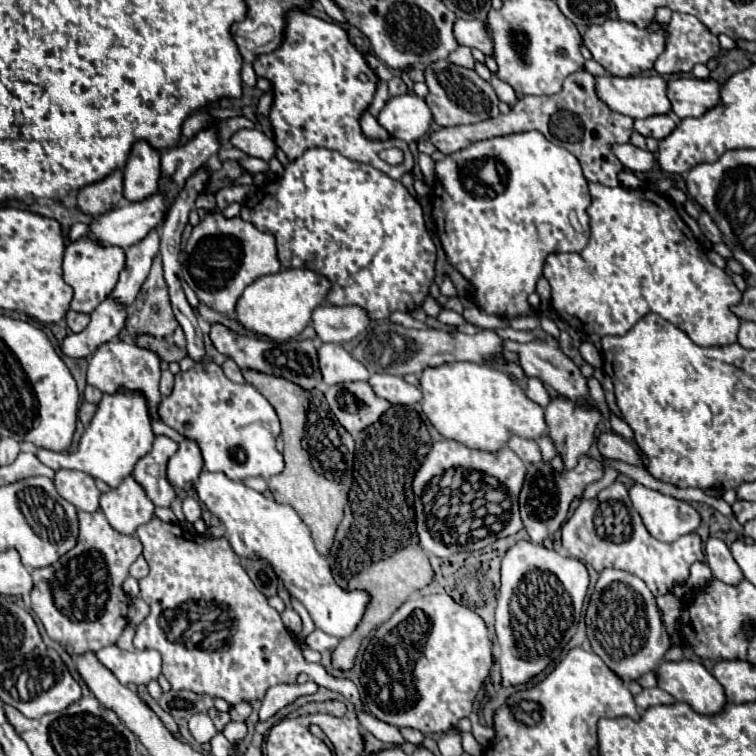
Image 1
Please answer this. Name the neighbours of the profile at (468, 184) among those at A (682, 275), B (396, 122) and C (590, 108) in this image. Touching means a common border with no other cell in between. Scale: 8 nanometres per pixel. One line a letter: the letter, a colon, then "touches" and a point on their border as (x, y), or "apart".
A: touches (588, 237)
B: apart
C: touches (528, 131)

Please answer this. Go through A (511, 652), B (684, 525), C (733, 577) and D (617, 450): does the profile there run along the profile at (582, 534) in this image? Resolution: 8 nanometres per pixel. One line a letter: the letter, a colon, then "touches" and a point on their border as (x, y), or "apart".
A: touches (573, 557)
B: touches (647, 529)
C: touches (704, 550)
D: apart

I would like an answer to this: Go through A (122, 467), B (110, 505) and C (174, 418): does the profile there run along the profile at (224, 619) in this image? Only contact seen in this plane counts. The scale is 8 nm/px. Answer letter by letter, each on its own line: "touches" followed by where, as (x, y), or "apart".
A: apart
B: touches (143, 524)
C: apart

